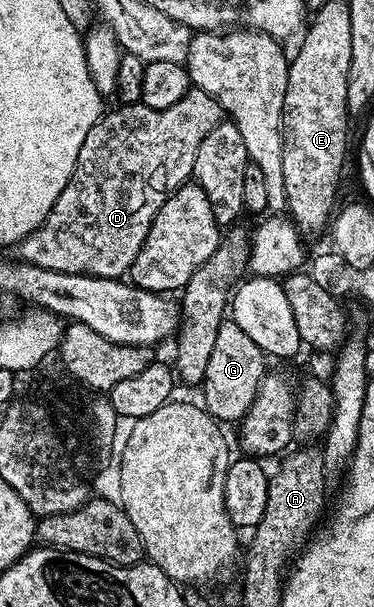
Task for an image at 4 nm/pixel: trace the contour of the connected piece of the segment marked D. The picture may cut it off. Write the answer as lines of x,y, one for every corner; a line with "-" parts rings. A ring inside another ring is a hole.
191,87
190,92
184,94
184,98
180,98
180,102
176,102
176,106
168,106
168,110
152,110
140,102
137,104
122,104
117,107
112,109
111,112
109,109
94,123
92,130
88,130
88,138
84,138
84,146
80,146
80,154
76,158
76,166
72,170
72,178
66,183
64,190
60,190
60,198
56,198
48,218
39,228
32,230
32,234
28,234
16,246
16,252
22,255
19,257
25,263
35,264
44,270
56,270
57,272
80,274
81,276
99,276
109,280
125,277
130,271
132,262
136,262
136,254
140,254
140,250
148,238
148,230
152,226
160,206
164,206
164,202
168,202
170,195
181,184
187,183
193,177
196,150
200,150
200,142
204,142
204,138
208,138
208,133
218,124
223,123
224,120
224,113
218,103
211,96
206,96
204,90
195,87

